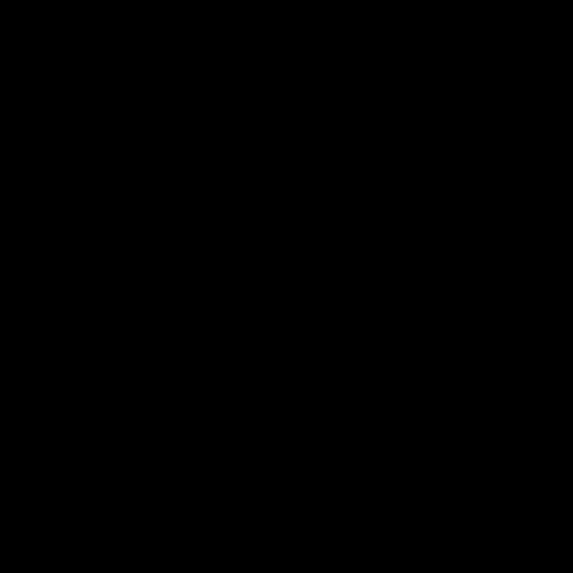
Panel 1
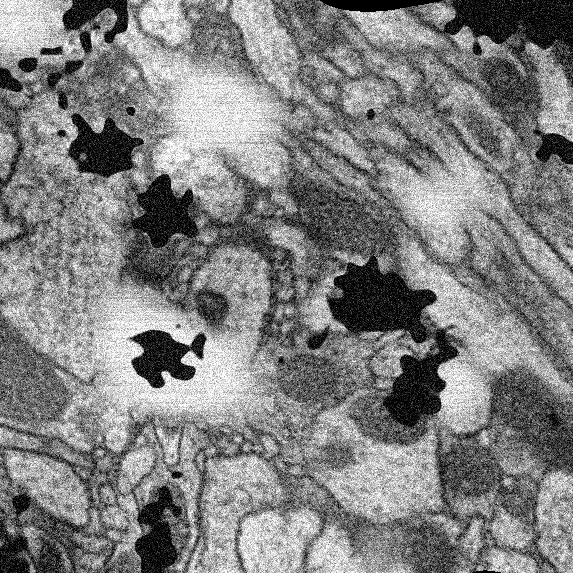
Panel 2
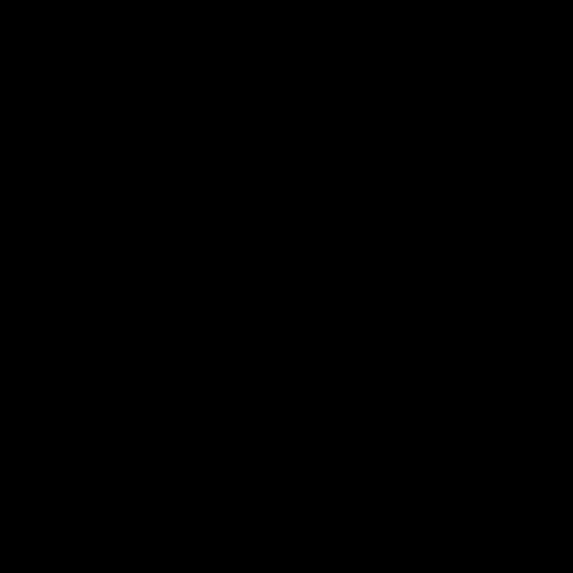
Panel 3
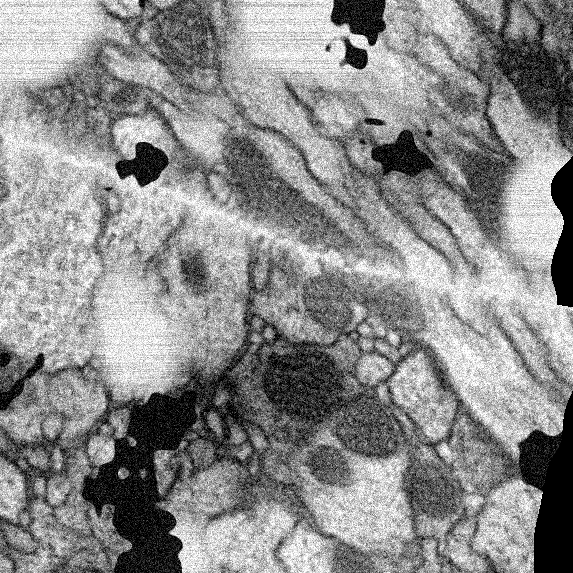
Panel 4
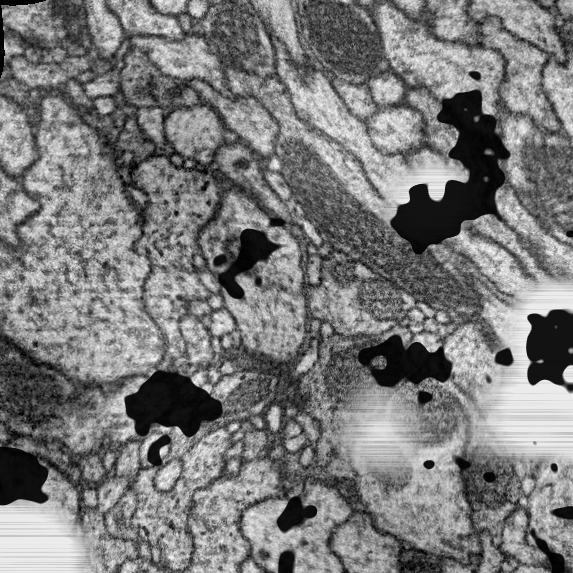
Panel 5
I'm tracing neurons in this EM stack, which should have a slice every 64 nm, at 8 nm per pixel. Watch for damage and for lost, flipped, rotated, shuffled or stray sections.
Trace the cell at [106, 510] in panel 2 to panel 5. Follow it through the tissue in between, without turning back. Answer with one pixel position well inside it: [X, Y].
[119, 521]

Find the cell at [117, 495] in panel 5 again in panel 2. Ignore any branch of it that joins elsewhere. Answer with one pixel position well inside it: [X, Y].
[108, 495]

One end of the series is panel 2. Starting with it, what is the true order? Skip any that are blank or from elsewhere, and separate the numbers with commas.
2, 4, 5

